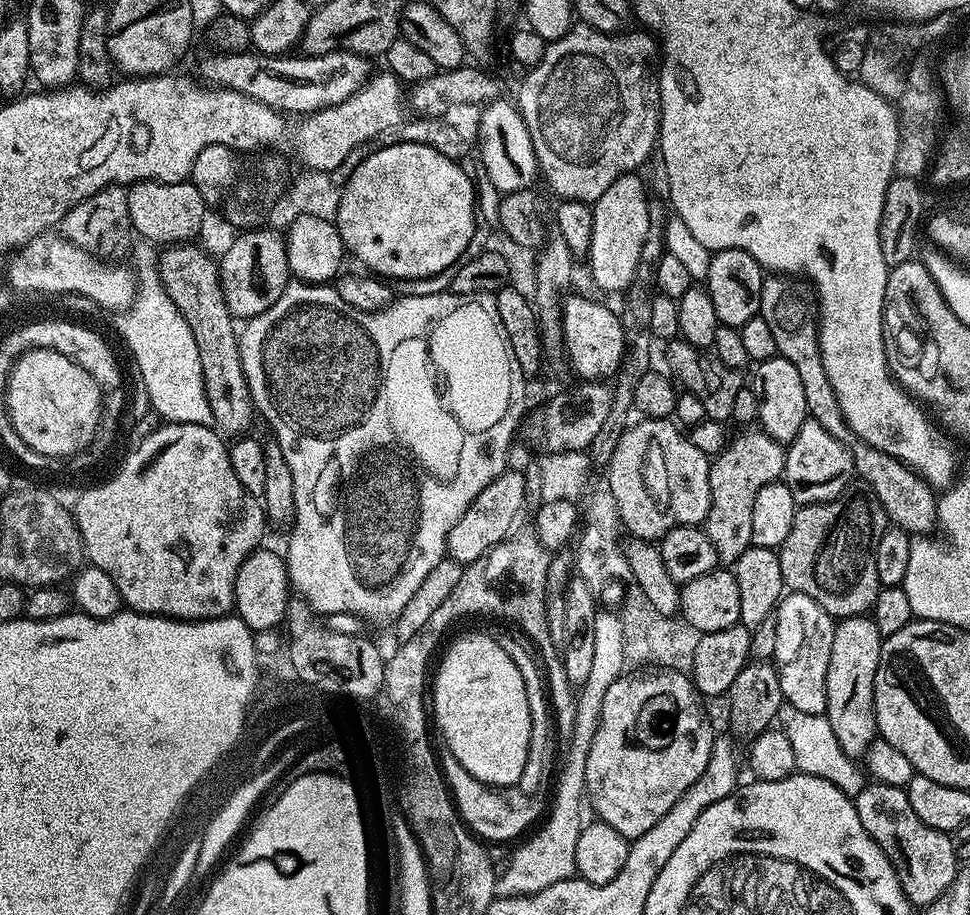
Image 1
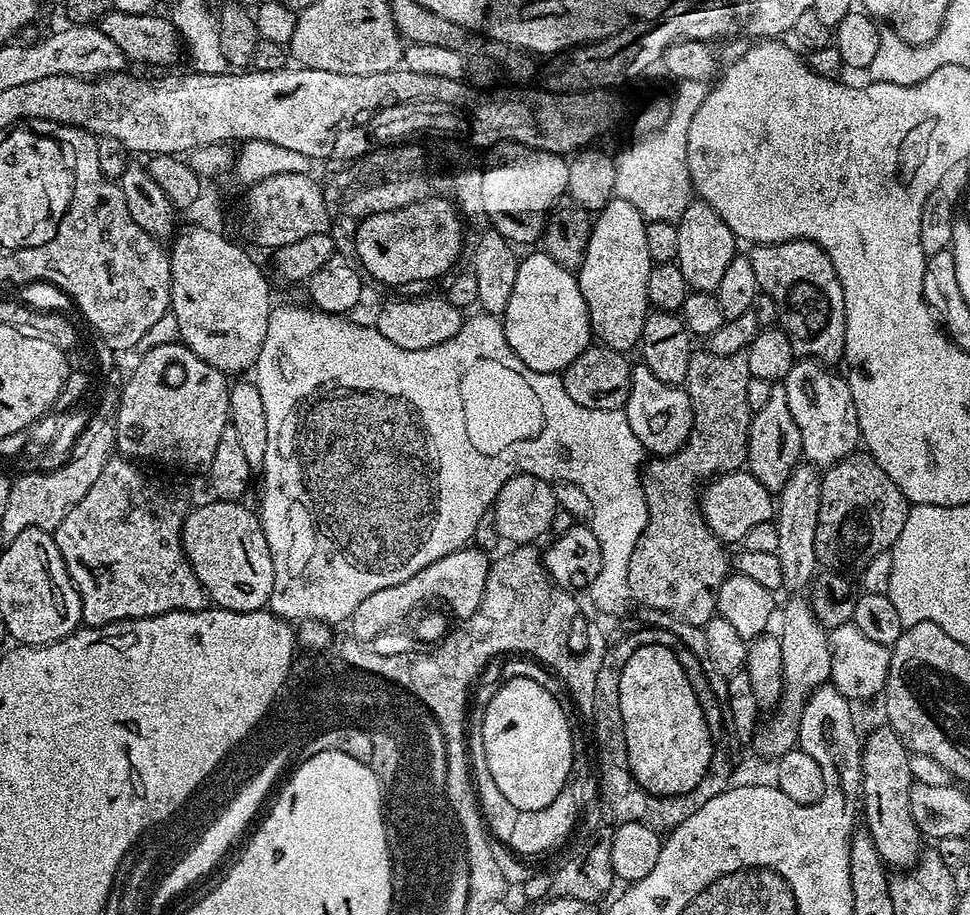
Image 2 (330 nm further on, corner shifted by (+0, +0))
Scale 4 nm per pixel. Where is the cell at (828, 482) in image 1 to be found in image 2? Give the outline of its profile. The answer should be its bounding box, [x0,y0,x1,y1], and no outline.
[782,358,861,470]

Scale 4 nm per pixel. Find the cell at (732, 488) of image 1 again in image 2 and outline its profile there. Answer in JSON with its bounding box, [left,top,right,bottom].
[746,386,802,494]

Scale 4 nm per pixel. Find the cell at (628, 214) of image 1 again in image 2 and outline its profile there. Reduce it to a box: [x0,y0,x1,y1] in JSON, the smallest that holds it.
[578,199,652,354]

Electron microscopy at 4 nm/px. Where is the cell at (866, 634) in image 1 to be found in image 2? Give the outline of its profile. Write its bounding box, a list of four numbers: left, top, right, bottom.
[862,726,922,866]

